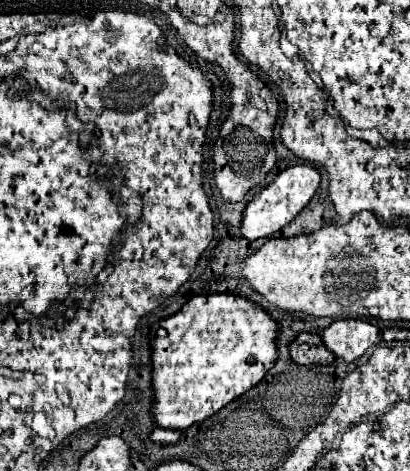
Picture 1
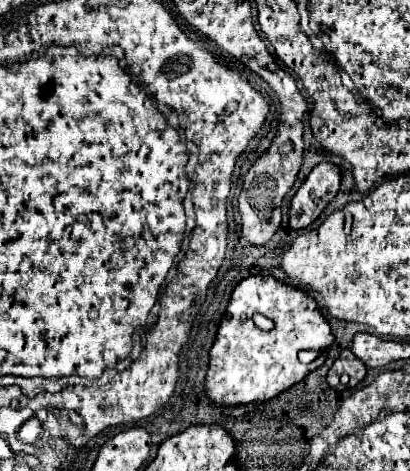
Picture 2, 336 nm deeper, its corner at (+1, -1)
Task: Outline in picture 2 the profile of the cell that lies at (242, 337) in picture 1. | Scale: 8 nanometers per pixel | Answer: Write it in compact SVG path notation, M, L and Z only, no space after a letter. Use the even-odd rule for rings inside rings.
M248 277L234 289L226 315L220 323L218 337L212 345L208 377L204 383L206 395L218 405L268 401L302 381L312 369L324 363L324 359L316 359L312 365L302 365L298 361L298 351L320 349L332 343L334 335L330 325L320 313L318 303L306 291L286 285L274 277ZM254 313L262 313L272 319L274 329L258 329L252 323Z

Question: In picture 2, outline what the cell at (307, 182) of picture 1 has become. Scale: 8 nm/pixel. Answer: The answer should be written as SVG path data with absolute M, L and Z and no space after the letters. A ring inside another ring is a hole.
M318 163L290 203L290 227L304 229L312 225L326 205L336 197L340 179L342 173L338 165Z

